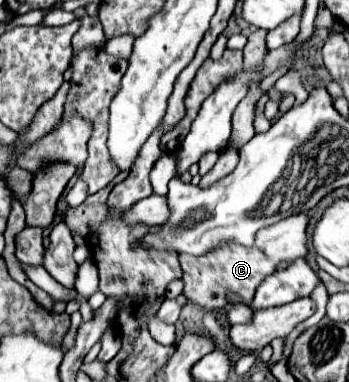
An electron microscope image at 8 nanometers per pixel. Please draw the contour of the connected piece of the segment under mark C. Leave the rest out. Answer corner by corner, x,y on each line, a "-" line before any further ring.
293,214
285,220
279,220
279,224
261,228
257,232
253,246
241,246
241,244
223,244
223,248
215,248
215,252
207,252
207,256
191,256
191,254
179,254
181,268
183,268
183,294
199,304
203,310
219,310
227,306
225,292
237,292
243,296
245,302
251,302
257,286
275,272
277,264
283,260
297,260
309,254
307,246
307,226
309,216
307,214

